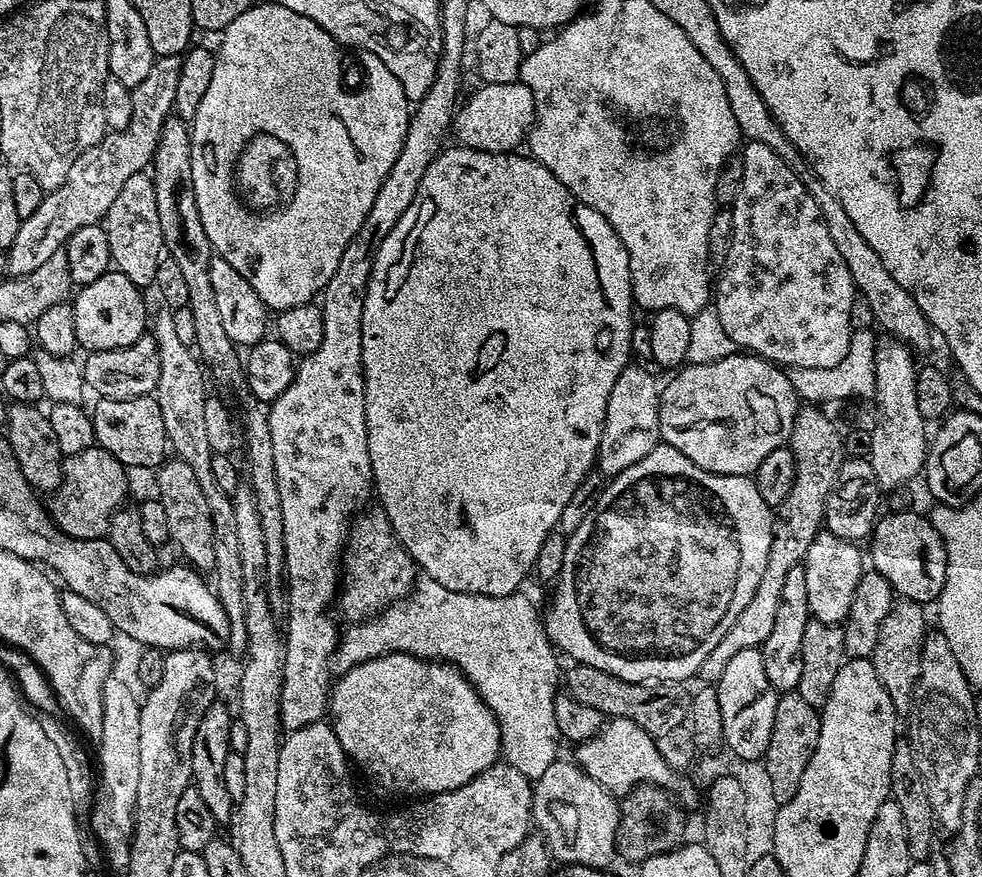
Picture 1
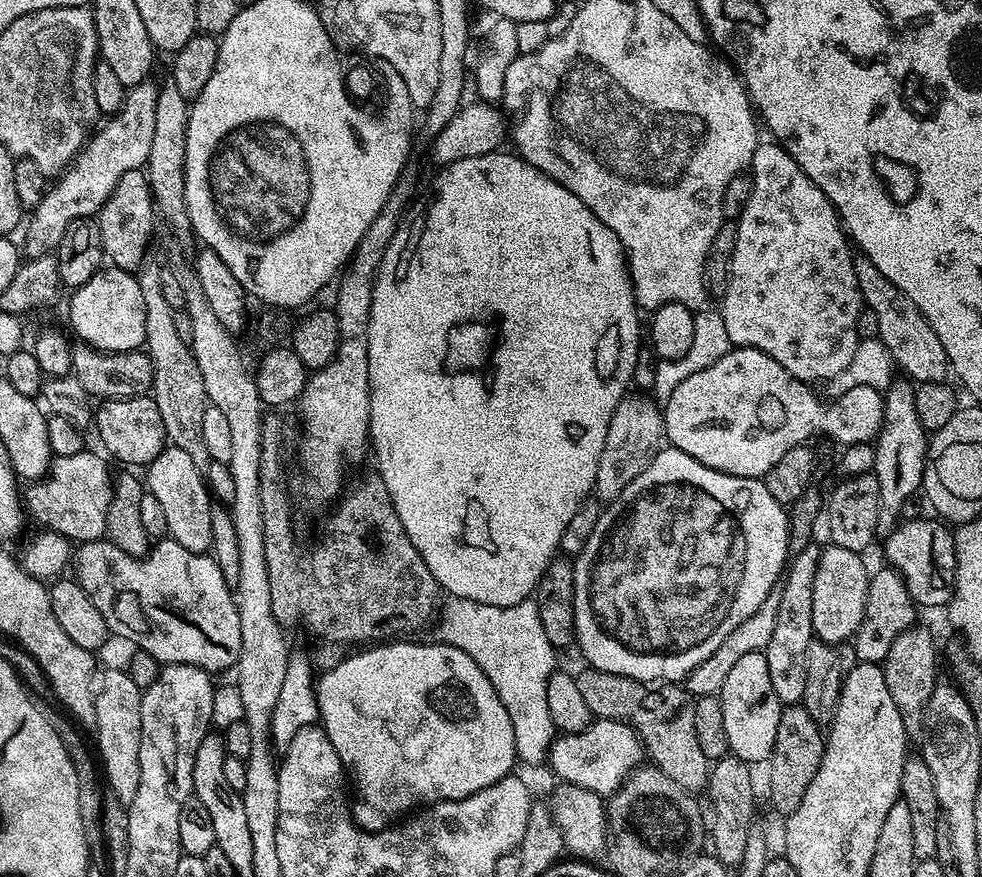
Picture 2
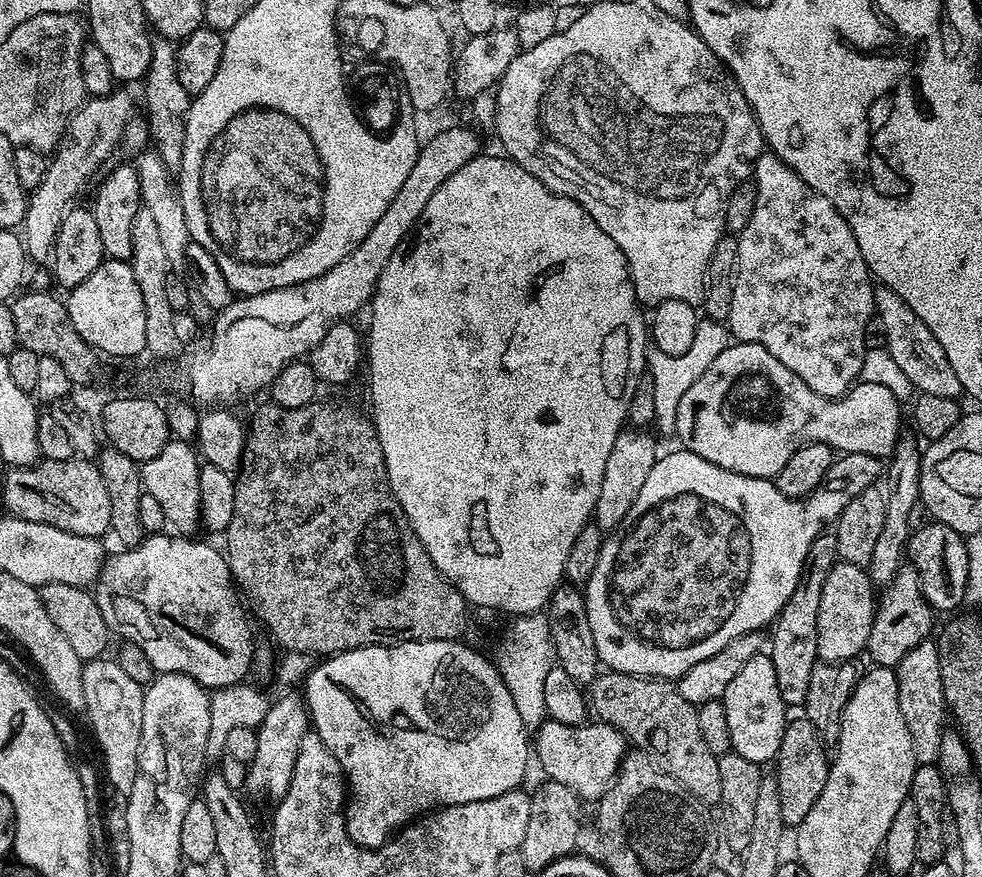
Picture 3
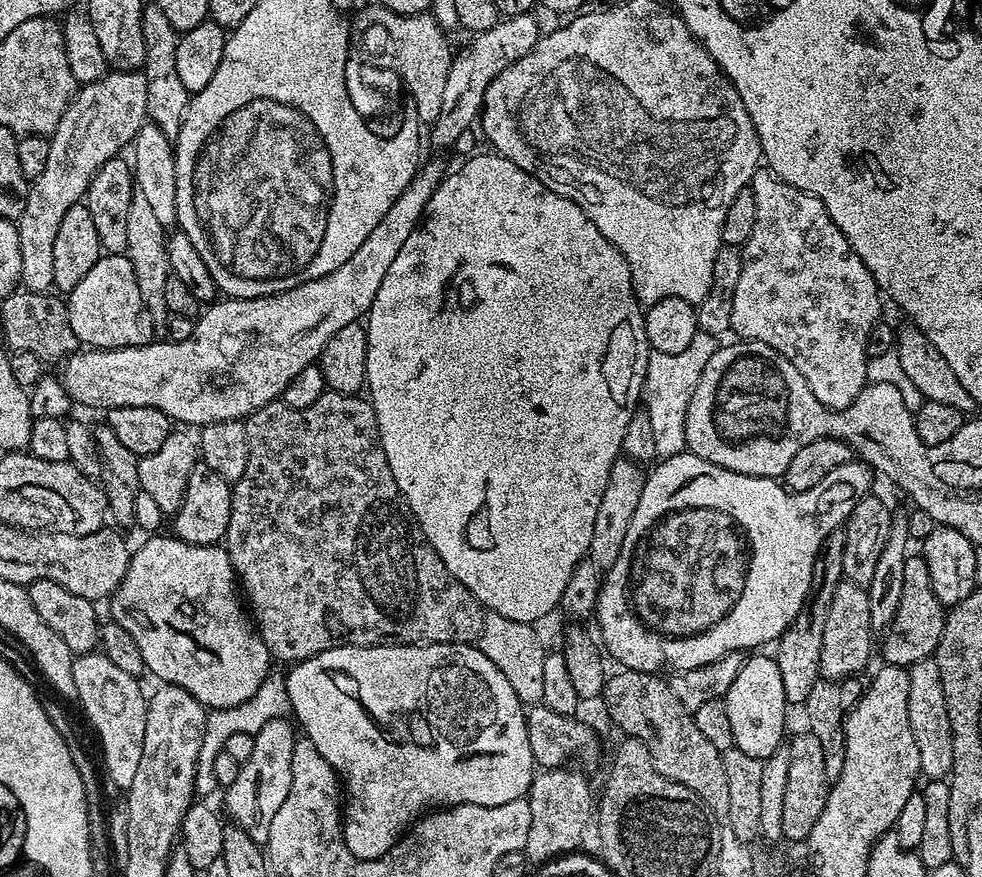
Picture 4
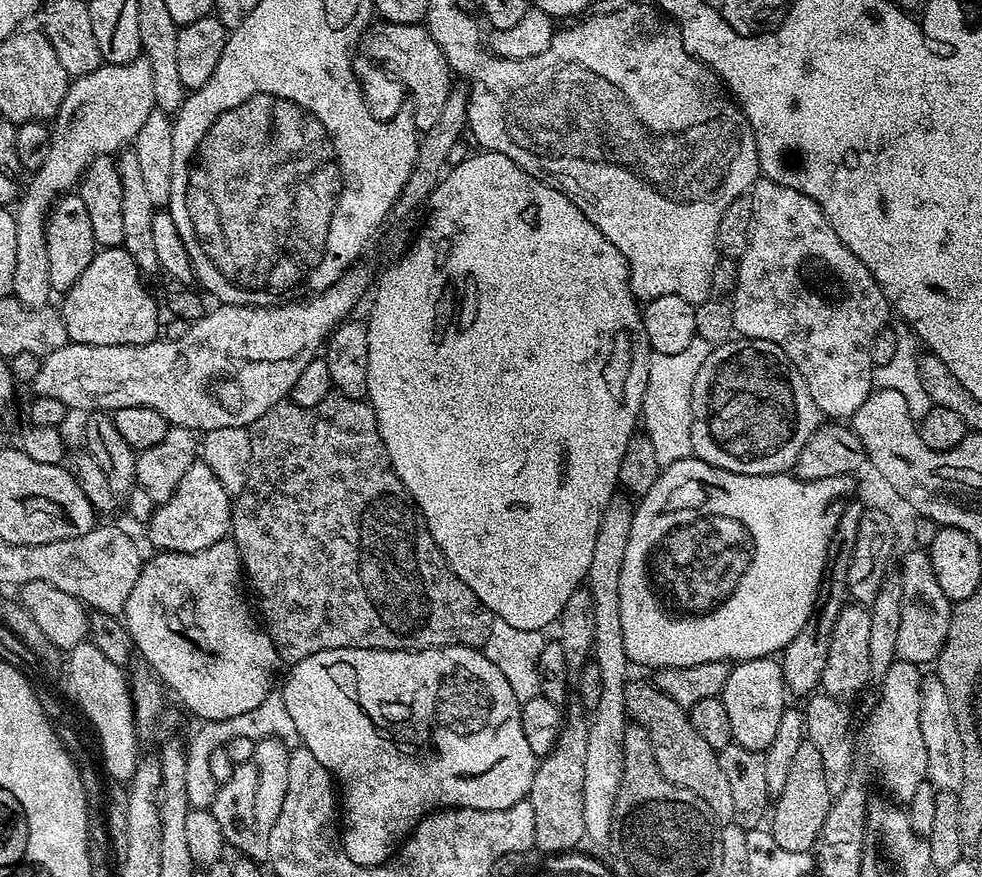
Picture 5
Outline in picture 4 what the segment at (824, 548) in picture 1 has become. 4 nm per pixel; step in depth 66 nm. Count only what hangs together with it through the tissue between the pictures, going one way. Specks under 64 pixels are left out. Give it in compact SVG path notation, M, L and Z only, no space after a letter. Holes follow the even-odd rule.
M841 579L834 590L830 610L826 614L826 630L822 633L820 675L825 680L844 680L847 676L860 676L872 656L874 633L870 626L870 602L861 585Z

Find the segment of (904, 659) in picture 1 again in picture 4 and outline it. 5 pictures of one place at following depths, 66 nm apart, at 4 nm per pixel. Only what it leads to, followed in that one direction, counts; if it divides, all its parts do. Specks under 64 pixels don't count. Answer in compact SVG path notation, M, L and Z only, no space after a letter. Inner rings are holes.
M929 658L913 664L908 669L910 678L910 730L914 730L914 742L918 742L918 762L921 773L928 780L943 780L954 766L954 742L950 714L946 710L946 694L942 694L942 678L938 674L938 662Z

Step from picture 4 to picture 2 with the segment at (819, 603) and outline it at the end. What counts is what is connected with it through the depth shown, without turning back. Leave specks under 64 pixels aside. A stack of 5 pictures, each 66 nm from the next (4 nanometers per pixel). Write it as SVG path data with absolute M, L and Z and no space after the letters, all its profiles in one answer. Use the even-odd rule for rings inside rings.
M809 542L789 559L779 585L778 622L763 654L770 666L770 682L781 705L791 706L803 701L806 694L806 654L814 639L814 574L818 574L821 545Z

